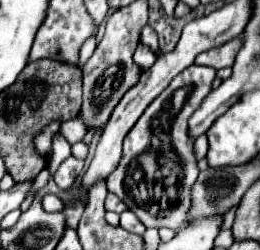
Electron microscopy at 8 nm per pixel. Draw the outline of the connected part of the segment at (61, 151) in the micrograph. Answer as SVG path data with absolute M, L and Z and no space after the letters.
M57 132L55 138L53 138L53 160L51 160L51 164L49 164L49 174L53 174L55 168L57 168L69 154L71 154L71 144L67 142L67 138L65 138L61 132Z

